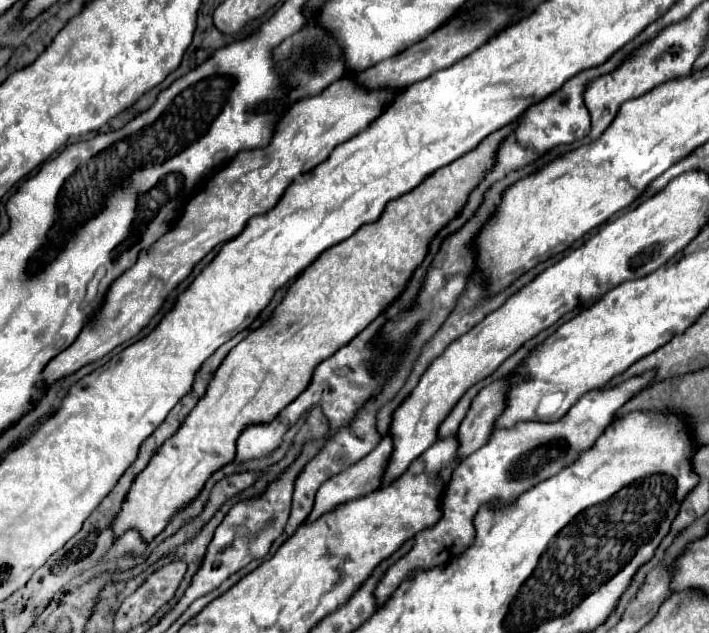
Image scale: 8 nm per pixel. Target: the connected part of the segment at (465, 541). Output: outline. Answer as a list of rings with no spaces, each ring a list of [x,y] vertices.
[[[633,376],[613,388],[587,392],[557,422],[519,422],[509,430],[495,430],[491,440],[483,448],[467,456],[467,460],[463,460],[461,466],[453,472],[453,478],[443,496],[443,518],[433,528],[419,532],[415,536],[413,550],[397,560],[381,578],[375,590],[379,604],[383,604],[399,588],[399,584],[409,578],[411,570],[433,568],[461,554],[463,548],[473,542],[473,516],[477,514],[479,506],[489,502],[493,504],[495,500],[499,500],[501,504],[511,504],[519,494],[561,472],[561,468],[571,464],[579,456],[579,452],[589,448],[597,440],[597,436],[601,436],[601,432],[609,426],[609,420],[613,420],[613,412],[617,412],[621,404],[627,404],[651,382],[653,376]]]

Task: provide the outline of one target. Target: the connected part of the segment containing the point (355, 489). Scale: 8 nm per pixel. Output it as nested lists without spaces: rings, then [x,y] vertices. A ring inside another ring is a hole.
[[[385,434],[383,440],[379,442],[379,446],[369,454],[365,456],[363,460],[359,460],[357,464],[353,464],[351,468],[347,468],[345,472],[341,472],[339,476],[333,476],[331,480],[327,480],[317,496],[315,496],[315,506],[313,506],[313,512],[309,514],[307,520],[317,520],[321,514],[333,510],[335,506],[343,504],[343,502],[349,502],[349,500],[355,500],[355,498],[361,498],[373,490],[377,490],[383,482],[383,476],[385,476],[385,466],[389,464],[389,456],[393,454],[393,440],[391,440],[391,434]]]

